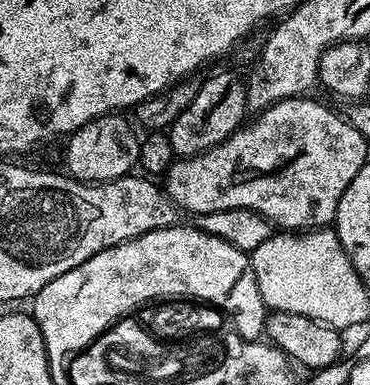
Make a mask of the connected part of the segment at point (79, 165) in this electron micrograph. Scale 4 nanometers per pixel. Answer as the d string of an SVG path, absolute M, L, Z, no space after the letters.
M121 111L108 113L87 123L77 132L68 134L64 172L76 181L90 183L114 181L120 177L130 176L139 165L141 137L134 122L130 118L129 122L125 117L128 116Z

